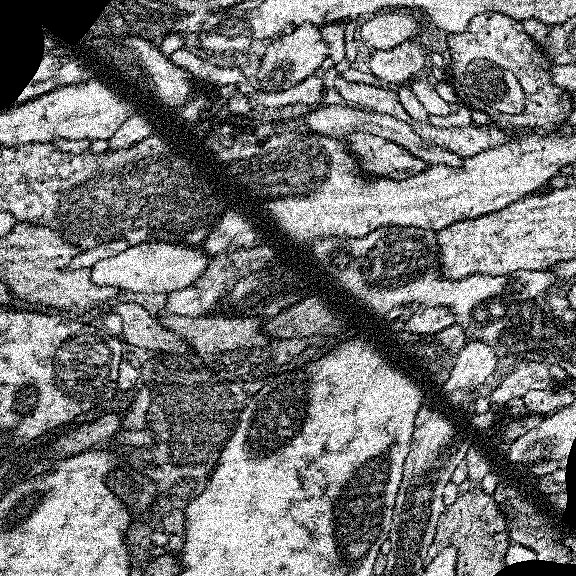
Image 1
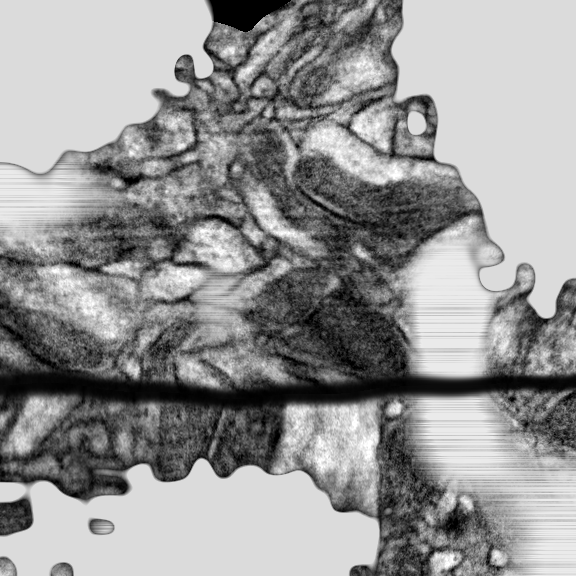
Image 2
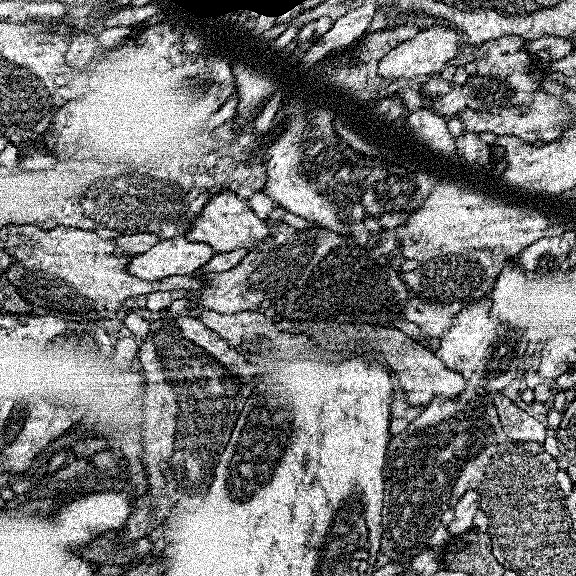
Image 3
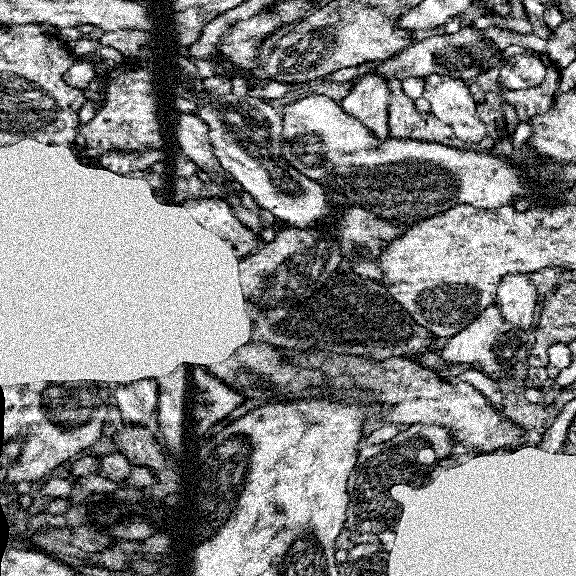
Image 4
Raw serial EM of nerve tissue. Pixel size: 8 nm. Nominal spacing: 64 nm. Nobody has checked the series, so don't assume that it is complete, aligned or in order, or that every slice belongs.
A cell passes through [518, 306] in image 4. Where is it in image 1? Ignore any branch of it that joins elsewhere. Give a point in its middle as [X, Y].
[476, 365]

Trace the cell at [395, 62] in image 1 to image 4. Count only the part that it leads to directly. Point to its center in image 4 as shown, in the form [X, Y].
[369, 98]

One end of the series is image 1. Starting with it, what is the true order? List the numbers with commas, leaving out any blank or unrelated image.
1, 3, 2, 4

